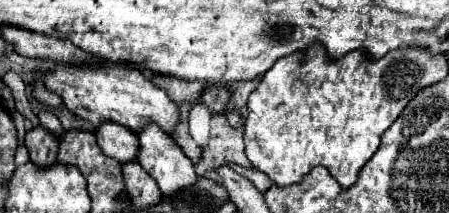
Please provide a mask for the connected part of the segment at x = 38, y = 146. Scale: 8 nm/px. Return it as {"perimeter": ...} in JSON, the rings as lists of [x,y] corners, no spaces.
{"perimeter":[[[42,126],[26,132],[26,148],[28,148],[30,160],[34,160],[38,168],[48,168],[56,162],[58,140]]]}

